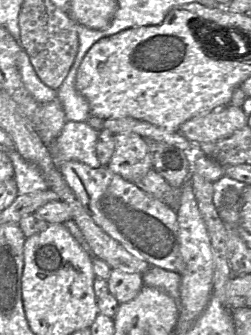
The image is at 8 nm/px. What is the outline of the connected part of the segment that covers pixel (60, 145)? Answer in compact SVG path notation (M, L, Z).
M67 121L59 137L49 146L56 164L78 161L91 168L101 167L96 155L98 132L86 122Z

